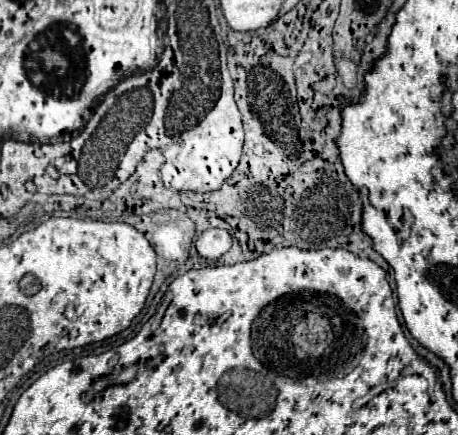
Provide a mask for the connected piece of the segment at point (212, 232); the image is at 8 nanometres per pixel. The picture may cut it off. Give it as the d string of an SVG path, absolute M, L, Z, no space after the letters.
M210 228L206 232L202 232L196 240L196 250L200 256L210 258L210 260L218 260L224 252L228 252L232 246L232 238L226 230L220 228Z

